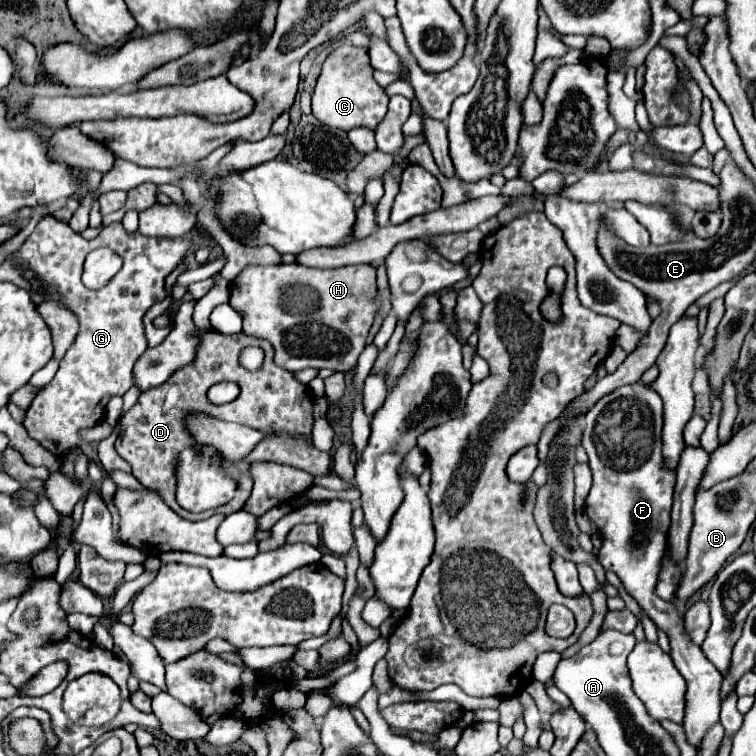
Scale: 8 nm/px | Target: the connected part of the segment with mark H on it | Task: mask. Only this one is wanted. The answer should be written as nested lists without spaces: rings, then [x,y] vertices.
[[[250,265],[232,283],[230,305],[244,311],[244,333],[268,339],[276,349],[278,367],[302,371],[306,367],[350,371],[362,349],[366,347],[368,331],[374,323],[376,307],[376,269],[372,265],[348,265],[338,269],[316,269],[304,265]]]

